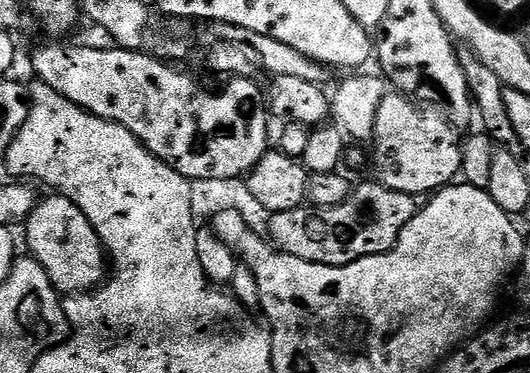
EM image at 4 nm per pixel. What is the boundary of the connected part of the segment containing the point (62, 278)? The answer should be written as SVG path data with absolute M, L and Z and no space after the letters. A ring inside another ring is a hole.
M48 194L27 218L28 248L32 259L46 270L50 282L61 294L79 294L100 287L106 279L106 253L94 226L70 198Z

